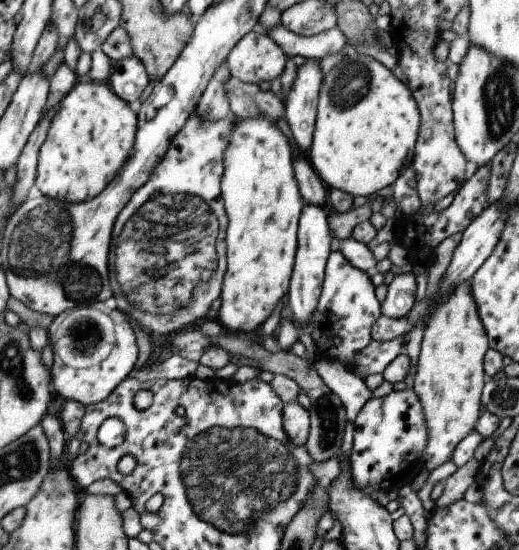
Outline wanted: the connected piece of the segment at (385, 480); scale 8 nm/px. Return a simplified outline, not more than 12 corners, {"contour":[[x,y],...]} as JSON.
{"contour":[[414,390],[370,398],[349,471],[367,496],[410,486],[427,421]]}

